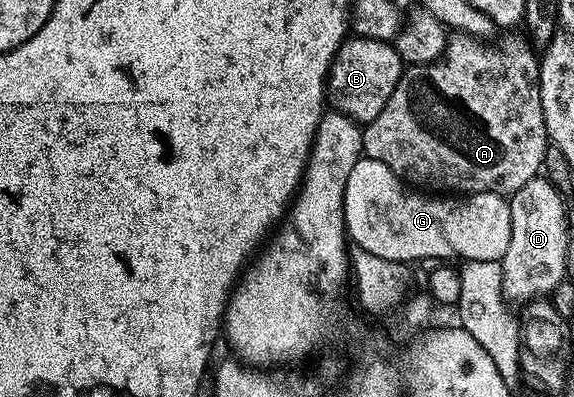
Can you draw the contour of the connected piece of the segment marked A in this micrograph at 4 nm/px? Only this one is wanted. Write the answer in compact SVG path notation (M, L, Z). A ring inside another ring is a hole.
M457 31L448 38L445 52L438 60L428 61L426 65L408 66L383 111L364 126L361 134L364 156L387 163L387 167L391 167L393 174L402 181L425 191L452 191L457 195L512 195L519 191L523 183L542 172L545 152L551 144L547 123L543 119L539 57L533 54L534 46L524 36L521 37L505 37L498 45L488 45L489 41L480 36ZM449 71L463 75L465 83L481 81L481 85L485 85L485 117L472 109L465 98L441 89L441 75Z

